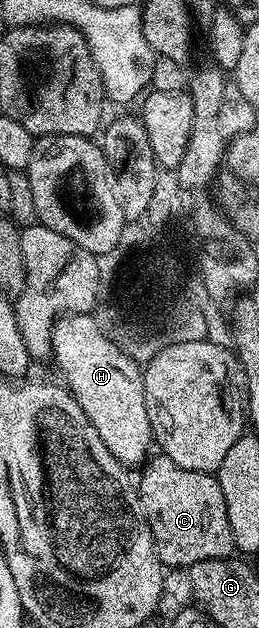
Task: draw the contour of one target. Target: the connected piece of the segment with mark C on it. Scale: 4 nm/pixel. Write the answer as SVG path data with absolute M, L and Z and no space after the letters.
M163 454L153 455L143 465L142 471L144 473L138 476L140 501L152 531L151 536L154 538L156 553L165 569L172 570L179 564L191 566L207 560L222 560L233 555L230 518L226 518L226 498L222 498L222 486L213 473L182 470L182 466L178 466Z

